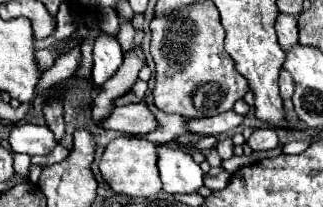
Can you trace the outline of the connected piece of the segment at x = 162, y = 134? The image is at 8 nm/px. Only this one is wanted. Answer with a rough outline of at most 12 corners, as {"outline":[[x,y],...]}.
{"outline":[[147,103],[155,111],[159,127],[138,139],[153,143],[169,143],[185,131],[183,117],[167,115],[153,103]]}

